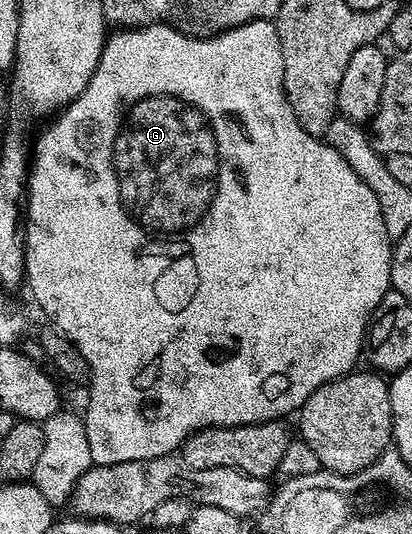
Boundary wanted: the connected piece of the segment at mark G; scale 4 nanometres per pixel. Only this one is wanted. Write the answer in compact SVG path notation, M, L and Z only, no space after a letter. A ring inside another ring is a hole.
M258 20L258 21L256 21L256 22L248 22L248 23L247 23L247 24L243 24L243 25L242 25L242 26L236 26L236 27L235 27L235 28L231 28L231 29L230 29L230 30L223 30L223 31L221 31L221 33L219 33L219 34L215 34L215 35L212 35L212 36L190 36L190 35L188 35L188 34L185 34L185 33L183 33L183 32L182 32L182 30L177 30L177 29L175 29L175 28L174 28L174 27L173 27L173 26L167 26L167 25L164 25L164 24L154 24L154 25L151 25L151 26L134 26L134 27L132 27L132 28L121 28L121 29L118 29L118 30L117 30L117 31L116 31L116 32L113 32L113 33L110 33L110 34L109 34L109 35L108 35L108 37L106 37L106 40L105 40L105 47L104 47L104 48L103 48L103 52L102 52L102 53L101 53L101 59L100 59L100 60L99 60L99 64L98 64L98 65L97 65L97 67L96 67L96 68L95 68L95 72L94 72L94 73L93 73L93 75L92 75L92 76L91 76L91 80L90 80L90 81L89 81L89 83L88 83L88 84L87 84L87 88L86 88L86 89L85 89L85 90L84 90L84 91L83 91L83 92L82 92L82 94L80 94L80 96L78 96L78 98L75 98L75 99L73 99L73 101L72 101L72 102L70 102L70 103L69 103L69 105L68 105L68 106L66 106L66 107L64 107L64 109L62 109L62 110L61 110L61 111L60 111L60 113L58 113L58 114L57 114L57 115L56 115L56 118L57 118L57 123L55 123L55 124L54 124L54 126L49 126L49 127L47 127L47 128L46 128L46 130L45 130L45 131L43 131L43 132L42 132L42 134L41 134L41 139L39 139L39 140L38 140L38 142L37 142L37 147L35 147L35 148L34 148L34 147L32 147L32 150L31 150L31 169L30 169L30 172L29 172L29 176L28 176L28 179L27 179L27 197L26 197L26 199L25 199L25 201L24 201L24 203L23 203L23 233L24 233L24 235L25 235L25 278L26 278L26 279L27 279L27 286L28 286L28 282L29 282L29 290L30 290L30 292L31 292L31 293L33 293L33 298L34 298L34 300L35 300L35 301L37 301L37 302L38 302L38 304L39 304L39 305L41 305L41 310L42 310L42 312L43 312L43 313L45 313L45 314L49 314L49 318L50 318L50 319L48 319L48 321L49 321L49 322L50 322L50 323L52 323L52 325L53 325L53 326L54 326L54 327L56 327L56 329L57 329L57 330L59 330L59 331L61 331L61 332L62 332L62 333L63 333L63 334L64 334L64 336L65 336L65 338L66 338L66 339L67 339L67 340L69 340L69 341L71 341L71 342L73 342L73 344L74 344L74 346L75 346L75 348L77 348L77 349L78 349L78 350L79 350L79 352L81 352L81 353L82 353L82 356L83 356L83 359L85 359L85 361L86 361L86 362L87 362L87 364L88 364L88 365L89 365L89 377L88 377L88 381L87 381L87 388L89 388L89 403L87 403L87 404L86 404L86 406L85 406L85 410L84 410L84 409L83 409L83 417L84 417L84 420L85 420L85 427L86 427L86 428L87 428L87 444L91 444L91 460L92 460L92 461L93 461L93 465L95 465L95 466L97 466L97 465L109 465L109 464L117 464L117 463L118 463L118 462L119 462L119 461L129 461L129 460L149 460L149 459L151 459L151 457L161 457L161 456L163 456L163 455L164 455L164 454L167 454L167 455L172 455L172 454L173 454L173 453L174 453L174 451L176 451L176 450L177 450L177 449L178 449L178 447L180 447L180 445L181 445L181 443L182 443L182 442L184 442L184 441L185 441L185 439L186 439L186 438L188 438L188 437L189 437L189 435L191 435L191 434L194 434L194 433L195 433L195 432L196 432L196 430L202 430L202 429L203 429L203 428L207 428L207 427L208 427L208 426L250 426L250 425L251 425L251 424L255 424L255 423L256 423L256 422L272 422L272 421L274 421L274 420L281 420L281 419L284 419L284 418L285 418L285 417L286 417L286 416L285 416L285 415L284 415L284 414L289 414L289 413L291 413L291 412L292 412L292 410L293 410L293 413L294 413L294 412L297 412L297 411L300 411L300 408L301 408L301 406L302 406L302 405L303 405L303 403L305 403L305 401L307 401L307 400L308 400L308 398L309 398L309 397L310 397L310 396L311 396L311 392L315 392L315 391L316 391L316 390L317 390L317 389L318 389L318 388L319 388L319 387L320 387L320 386L322 386L322 385L323 385L323 384L327 384L327 383L328 383L328 382L333 382L333 381L334 381L334 380L336 380L336 378L342 378L342 376L343 376L343 375L345 375L345 374L348 374L348 373L350 373L350 371L352 371L352 370L353 370L353 369L354 369L354 367L356 367L356 366L353 366L353 365L355 365L355 364L356 364L356 362L357 362L357 357L359 357L359 356L360 356L360 357L362 357L362 354L363 354L363 343L364 343L364 341L365 341L365 331L366 331L366 329L367 329L367 319L368 319L368 318L369 318L369 317L370 317L370 315L372 315L372 313L373 313L373 309L375 309L375 307L377 307L377 305L378 305L378 304L379 304L379 300L383 300L383 296L384 296L384 295L385 295L385 293L386 293L386 292L387 292L387 291L389 291L389 290L390 290L390 289L391 289L391 264L392 264L392 263L393 263L393 246L392 246L392 245L391 245L391 239L390 239L390 236L389 236L389 233L388 233L388 232L387 232L387 224L383 224L383 212L382 212L382 211L381 211L381 209L380 209L380 208L379 208L379 200L375 200L375 192L371 192L371 188L367 188L367 184L363 184L363 180L359 180L359 176L355 176L355 168L351 168L351 164L347 164L347 160L343 160L343 156L339 156L339 152L335 152L335 148L331 148L331 147L330 147L330 146L329 146L329 144L328 144L328 142L326 142L326 141L324 141L324 140L322 140L322 139L321 139L321 138L320 138L320 137L318 137L318 135L316 135L316 134L309 134L309 133L307 133L307 131L305 131L305 130L304 130L304 128L302 128L302 127L301 127L301 125L300 125L300 124L299 124L299 120L298 120L298 119L297 119L297 117L296 117L296 116L295 116L295 112L294 112L294 111L293 111L293 109L292 109L292 108L291 108L291 104L290 104L290 103L289 103L289 101L288 101L288 100L287 100L287 96L286 96L286 95L285 95L285 85L284 85L284 84L283 84L283 56L282 56L282 55L281 55L281 52L280 52L280 49L279 49L279 30L278 30L278 27L277 27L277 26L276 26L276 25L274 25L274 23L273 23L273 22L272 22L272 21L269 21L269 20Z

